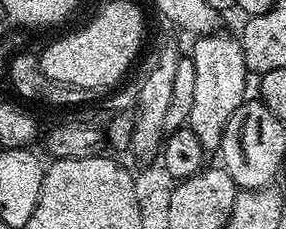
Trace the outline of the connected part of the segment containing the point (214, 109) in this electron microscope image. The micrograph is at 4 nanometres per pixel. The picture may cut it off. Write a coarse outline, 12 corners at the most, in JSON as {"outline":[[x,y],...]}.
{"outline":[[201,34],[190,51],[194,102],[186,125],[205,151],[245,102],[239,41]]}

